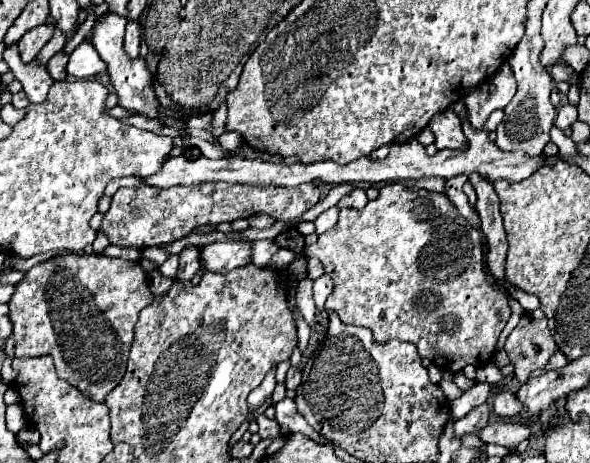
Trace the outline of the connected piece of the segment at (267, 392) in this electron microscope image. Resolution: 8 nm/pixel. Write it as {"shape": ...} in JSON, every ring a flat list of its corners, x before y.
{"shape":[[273,366,273,370,269,370,267,372,267,376,265,376,265,380,255,388,255,390,251,390,251,394,249,394,249,406,251,408,255,408,255,406,261,406,261,404,265,404,269,398,271,398,271,394,273,394,273,388,275,388,275,370,277,370,277,366]]}

